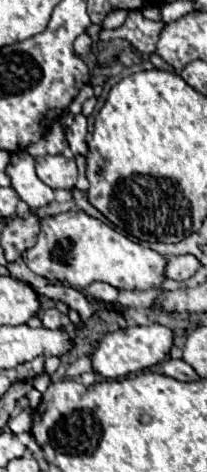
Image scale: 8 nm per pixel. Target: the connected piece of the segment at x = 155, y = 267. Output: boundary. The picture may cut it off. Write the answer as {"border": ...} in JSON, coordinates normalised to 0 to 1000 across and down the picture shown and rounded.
{"border":[[[401,445],[198,466],[188,508],[111,538],[121,559],[227,593],[333,597],[372,614],[411,614],[440,597],[517,597],[575,614],[720,614],[797,593],[807,547],[575,496],[507,470],[420,458]]]}

